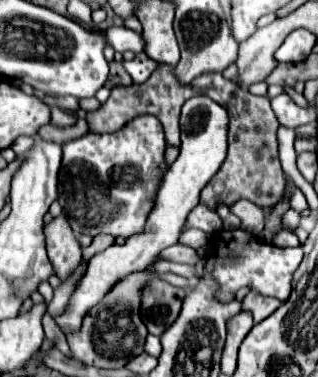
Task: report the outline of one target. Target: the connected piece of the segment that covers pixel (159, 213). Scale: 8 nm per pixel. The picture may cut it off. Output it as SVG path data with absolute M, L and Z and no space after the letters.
M193 96L185 102L183 112L181 112L181 148L179 148L179 158L173 162L169 172L163 178L161 190L157 194L155 206L149 212L145 230L141 234L135 234L127 238L125 244L115 244L109 246L103 252L97 252L89 260L89 268L85 276L81 278L79 286L71 294L67 306L63 308L61 314L55 316L57 326L61 332L67 336L71 332L77 332L81 328L81 322L85 314L97 306L105 294L125 276L145 270L149 264L155 262L159 252L167 246L177 244L183 222L187 220L189 212L199 204L199 192L203 186L215 176L217 168L225 160L227 152L227 110L221 108L217 102L213 102L209 96Z

